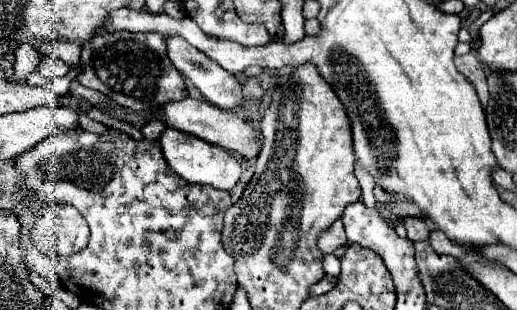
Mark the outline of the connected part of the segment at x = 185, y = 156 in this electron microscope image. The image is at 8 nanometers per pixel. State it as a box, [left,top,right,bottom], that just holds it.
[159,128,243,190]

